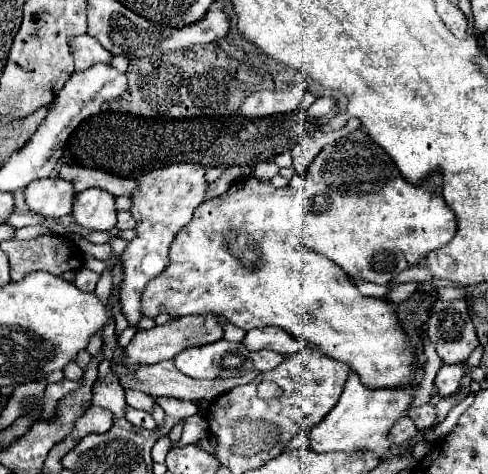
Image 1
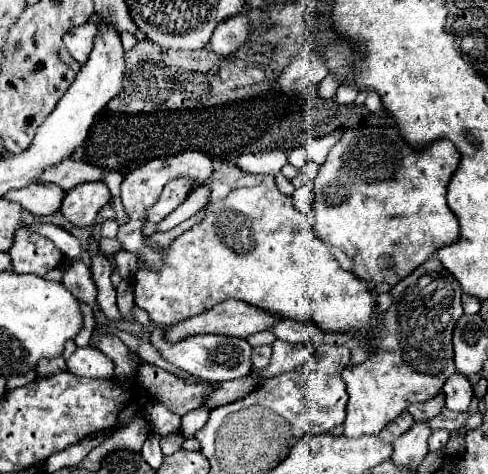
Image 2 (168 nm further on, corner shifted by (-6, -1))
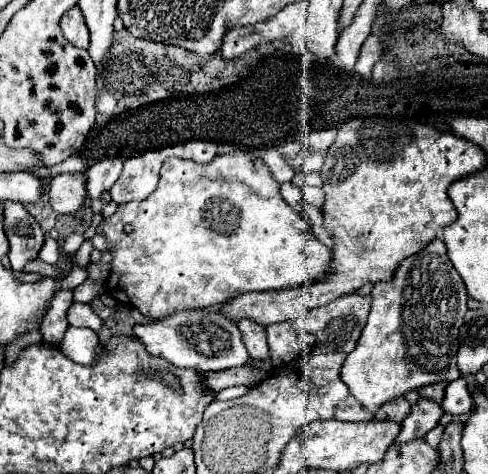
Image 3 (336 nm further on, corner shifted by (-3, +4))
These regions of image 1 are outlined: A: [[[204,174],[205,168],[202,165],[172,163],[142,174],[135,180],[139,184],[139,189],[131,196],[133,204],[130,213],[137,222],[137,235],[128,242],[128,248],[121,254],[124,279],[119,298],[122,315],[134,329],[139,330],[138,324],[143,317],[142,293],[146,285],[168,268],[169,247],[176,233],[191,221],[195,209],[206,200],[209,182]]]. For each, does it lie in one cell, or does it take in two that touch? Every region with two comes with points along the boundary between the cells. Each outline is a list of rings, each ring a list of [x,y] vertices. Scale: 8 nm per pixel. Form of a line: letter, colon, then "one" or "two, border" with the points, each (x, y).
A: one

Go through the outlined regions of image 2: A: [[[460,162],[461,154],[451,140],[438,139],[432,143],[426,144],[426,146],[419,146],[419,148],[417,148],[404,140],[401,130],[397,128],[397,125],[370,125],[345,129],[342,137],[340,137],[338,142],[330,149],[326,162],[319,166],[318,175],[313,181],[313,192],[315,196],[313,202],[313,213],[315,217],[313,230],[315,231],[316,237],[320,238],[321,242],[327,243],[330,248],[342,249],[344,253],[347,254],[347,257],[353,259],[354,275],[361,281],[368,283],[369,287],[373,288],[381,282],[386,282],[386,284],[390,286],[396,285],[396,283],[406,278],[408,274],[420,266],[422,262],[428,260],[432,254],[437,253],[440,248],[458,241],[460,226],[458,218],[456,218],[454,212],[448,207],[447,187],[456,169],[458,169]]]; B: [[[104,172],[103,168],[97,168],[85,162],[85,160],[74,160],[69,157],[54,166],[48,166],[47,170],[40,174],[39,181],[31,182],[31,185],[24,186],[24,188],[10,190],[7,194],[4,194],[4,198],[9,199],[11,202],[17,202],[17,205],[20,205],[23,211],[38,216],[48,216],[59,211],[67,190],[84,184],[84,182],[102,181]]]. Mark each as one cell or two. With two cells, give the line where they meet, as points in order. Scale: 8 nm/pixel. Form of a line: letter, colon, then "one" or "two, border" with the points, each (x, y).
A: one
B: two, border (38, 181), (51, 182), (57, 185), (64, 193)

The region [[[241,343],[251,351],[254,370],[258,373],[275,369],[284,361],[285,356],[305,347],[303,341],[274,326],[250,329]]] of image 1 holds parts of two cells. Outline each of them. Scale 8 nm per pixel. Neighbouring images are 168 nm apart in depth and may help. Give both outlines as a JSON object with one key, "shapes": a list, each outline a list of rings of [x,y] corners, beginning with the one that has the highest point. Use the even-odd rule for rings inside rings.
{"shapes":[[[[274,326],[250,329],[241,343],[251,352],[267,349],[282,356],[290,356],[305,347],[303,341]]],[[[267,349],[251,352],[251,360],[253,361],[254,370],[257,370],[258,373],[268,372],[275,369],[275,367],[278,367],[278,365],[284,361],[284,358],[285,356]]]]}

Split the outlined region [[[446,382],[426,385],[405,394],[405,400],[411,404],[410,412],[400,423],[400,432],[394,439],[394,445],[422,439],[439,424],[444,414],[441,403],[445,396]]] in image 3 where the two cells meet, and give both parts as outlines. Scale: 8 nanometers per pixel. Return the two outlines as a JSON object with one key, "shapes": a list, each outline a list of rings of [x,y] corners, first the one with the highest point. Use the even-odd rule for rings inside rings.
{"shapes":[[[[439,382],[434,385],[426,385],[425,388],[414,389],[404,395],[405,400],[411,405],[417,404],[419,400],[431,400],[441,404],[445,396],[446,385],[448,385],[446,382]]],[[[431,400],[417,401],[417,404],[411,405],[408,416],[400,423],[400,432],[394,439],[394,445],[424,438],[426,433],[437,427],[443,414],[441,404]]]]}

